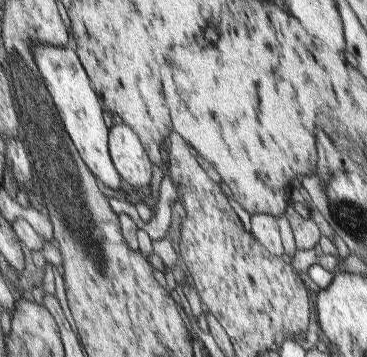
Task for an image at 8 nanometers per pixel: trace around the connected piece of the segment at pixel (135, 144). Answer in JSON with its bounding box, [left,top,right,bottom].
[110,124,151,189]

